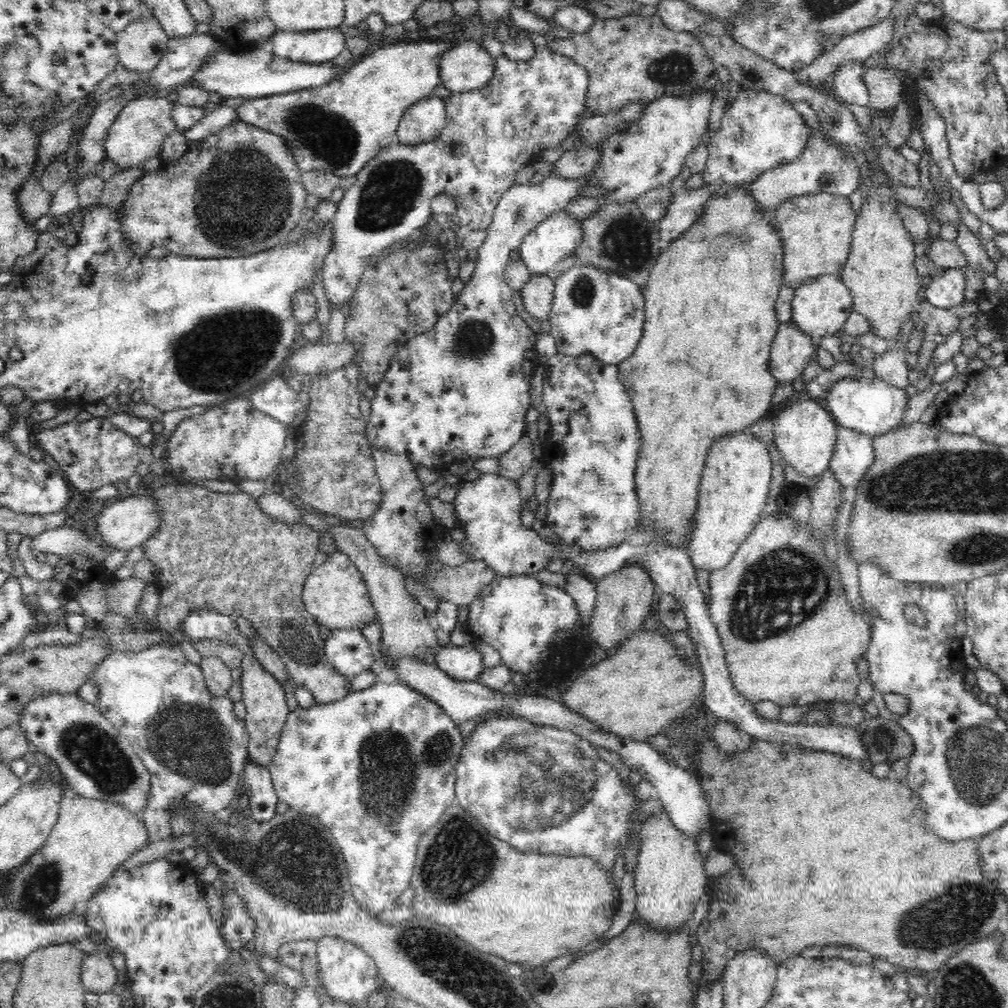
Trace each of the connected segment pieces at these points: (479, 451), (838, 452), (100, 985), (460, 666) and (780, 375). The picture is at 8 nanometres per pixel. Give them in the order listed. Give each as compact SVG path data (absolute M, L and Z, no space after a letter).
M588 176L580 179L564 179L562 177L548 177L543 182L536 185L529 184L515 184L506 190L498 202L493 214L493 220L487 232L487 238L482 243L482 246L477 250L478 259L476 260L475 269L470 280L465 282L465 287L452 304L452 308L447 310L446 314L440 316L437 323L432 329L428 329L421 335L413 336L412 339L404 343L390 361L390 366L386 374L382 377L380 382L373 385L376 395L371 399L371 413L366 423L366 437L371 448L378 450L387 450L388 452L395 452L396 454L405 454L408 460L413 464L414 468L420 466L427 466L430 468L437 468L439 462L458 462L458 460L478 460L480 458L499 458L502 453L506 453L514 445L526 436L526 413L530 408L530 380L534 376L534 362L532 358L536 356L536 339L537 333L534 333L526 322L518 315L516 311L516 304L513 300L513 288L505 281L504 269L506 265L512 260L510 259L510 252L515 248L519 248L520 243L543 221L546 221L554 212L563 210L572 201L580 196L580 192L584 186L590 186Z
M844 427L837 428L837 436L836 447L834 447L829 469L832 470L834 477L846 490L856 489L856 486L862 480L862 476L866 476L866 472L874 462L873 437L864 434L862 431Z
M98 950L83 960L81 981L86 993L102 994L110 992L118 982L118 971L112 965L110 951Z
M471 642L464 646L444 646L437 653L435 663L456 681L479 681L485 670L482 652Z
M790 321L779 323L770 355L770 372L776 381L791 383L802 376L804 368L814 361L815 348L810 335Z

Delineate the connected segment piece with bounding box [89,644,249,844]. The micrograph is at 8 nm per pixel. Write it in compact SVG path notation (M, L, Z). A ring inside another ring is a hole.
M159 644L140 652L120 647L113 651L112 656L106 656L89 680L98 687L98 711L131 742L134 752L140 755L151 775L148 804L141 813L148 833L147 844L174 837L170 829L170 814L176 812L174 804L178 800L194 804L194 811L200 814L215 814L235 805L234 794L242 782L243 768L249 756L245 720L237 718L229 696L224 694L218 699L210 696L202 668L186 659L180 646Z

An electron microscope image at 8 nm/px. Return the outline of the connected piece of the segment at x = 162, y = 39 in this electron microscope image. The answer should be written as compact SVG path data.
M154 18L134 20L124 30L116 33L118 60L126 70L146 74L158 66L167 42L166 31Z

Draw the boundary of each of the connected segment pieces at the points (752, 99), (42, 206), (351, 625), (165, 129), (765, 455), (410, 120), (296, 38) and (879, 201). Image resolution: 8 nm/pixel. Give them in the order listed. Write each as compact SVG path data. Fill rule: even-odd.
M743 88L737 94L734 102L727 105L726 111L721 118L720 128L712 137L706 137L709 157L706 168L702 173L705 184L730 189L744 184L752 184L764 172L770 171L779 165L798 160L802 156L803 149L810 136L811 128L793 108L791 101L768 92Z
M33 170L30 178L26 179L26 188L22 189L18 195L22 218L36 222L43 215L49 215L52 202L52 194L44 190Z
M338 550L329 551L326 561L312 569L304 581L302 600L305 609L317 620L319 625L329 629L360 629L376 620L368 589L362 573L354 563Z
M151 94L128 101L106 132L104 140L106 159L121 170L128 170L142 169L147 159L160 156L164 140L176 130L176 123L172 119L172 104L172 97L162 98Z
M746 430L718 438L706 459L702 472L698 508L693 529L684 549L694 568L718 570L724 568L737 548L758 524L764 510L772 480L772 460L767 445Z
M430 96L418 100L404 112L395 141L404 145L419 145L434 140L445 127L446 113L443 98Z
M336 27L317 31L278 31L269 48L276 56L304 64L333 61L344 48L348 31Z
M891 182L880 188L875 186L870 188L870 195L866 198L861 213L856 216L851 251L844 268L840 272L842 280L850 289L853 297L853 311L863 314L871 324L872 334L876 334L878 338L883 338L887 342L898 338L904 324L912 316L915 316L920 304L918 292L922 286L921 277L918 276L914 267L914 258L916 258L914 240L904 228L902 217L897 213L896 206L898 203L898 195L896 195Z

